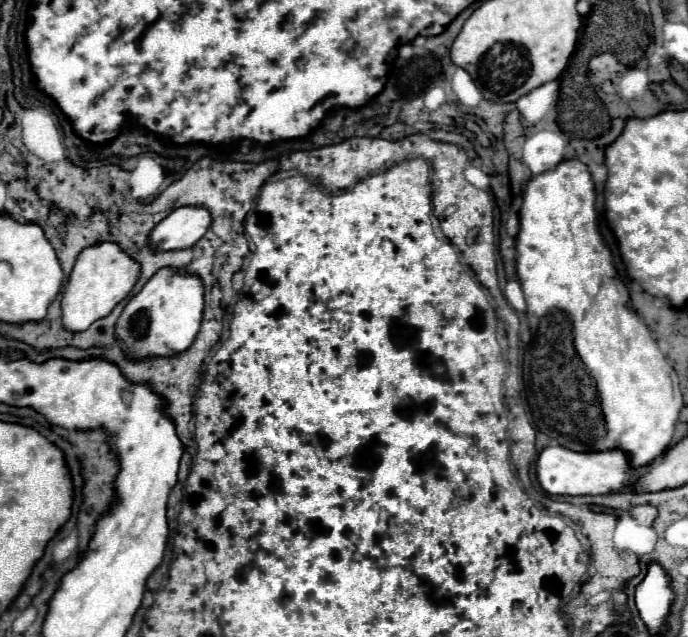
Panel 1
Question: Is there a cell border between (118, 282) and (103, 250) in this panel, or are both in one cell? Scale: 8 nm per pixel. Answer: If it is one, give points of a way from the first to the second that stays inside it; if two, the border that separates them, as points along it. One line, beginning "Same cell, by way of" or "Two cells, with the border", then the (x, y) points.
Same cell, by way of (108, 268)

